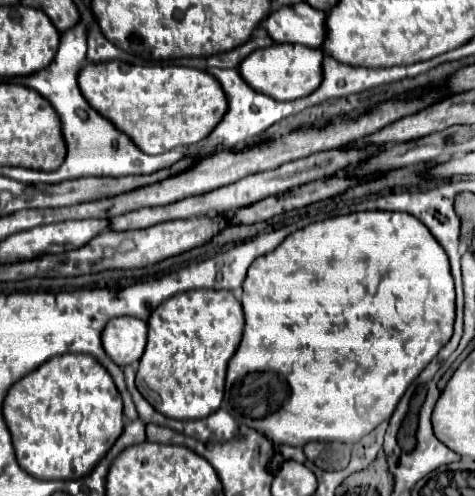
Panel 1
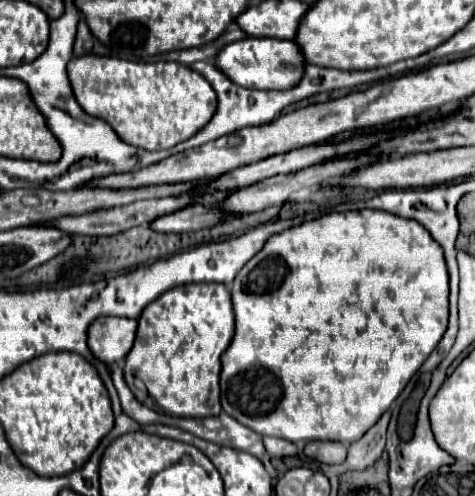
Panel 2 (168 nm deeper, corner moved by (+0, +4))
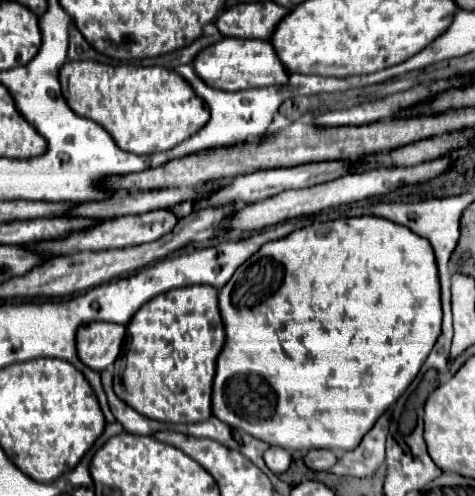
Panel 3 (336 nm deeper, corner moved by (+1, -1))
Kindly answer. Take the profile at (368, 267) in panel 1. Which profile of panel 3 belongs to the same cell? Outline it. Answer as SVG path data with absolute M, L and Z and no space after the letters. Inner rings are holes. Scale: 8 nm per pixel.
M347 217L327 223L313 223L297 229L285 239L265 243L253 257L249 257L219 291L219 311L225 323L227 341L217 357L217 369L213 379L211 411L213 417L227 423L233 429L241 429L269 445L283 447L290 452L311 449L353 449L361 443L363 435L373 423L389 409L417 377L437 337L441 335L441 301L439 301L439 277L433 249L427 239L415 235L403 225L385 221L381 217Z

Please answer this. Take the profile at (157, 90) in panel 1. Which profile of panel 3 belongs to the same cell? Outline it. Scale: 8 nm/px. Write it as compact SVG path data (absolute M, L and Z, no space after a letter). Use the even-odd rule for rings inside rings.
M65 61L59 81L67 105L85 119L99 123L123 151L135 155L159 153L195 135L207 121L209 109L191 85L165 67L105 65L99 61Z

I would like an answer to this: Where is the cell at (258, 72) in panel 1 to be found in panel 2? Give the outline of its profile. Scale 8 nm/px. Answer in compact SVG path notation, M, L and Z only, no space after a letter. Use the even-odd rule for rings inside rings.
M246 38L242 42L234 42L226 46L216 56L216 66L224 70L224 74L238 82L238 86L250 86L258 90L290 90L290 86L298 84L306 68L306 58L300 46L292 40L272 40L272 38Z

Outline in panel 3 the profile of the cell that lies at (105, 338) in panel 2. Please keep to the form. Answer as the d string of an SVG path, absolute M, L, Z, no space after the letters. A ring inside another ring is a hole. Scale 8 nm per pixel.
M93 321L81 325L75 335L79 359L93 371L105 371L117 359L125 339L125 327Z

